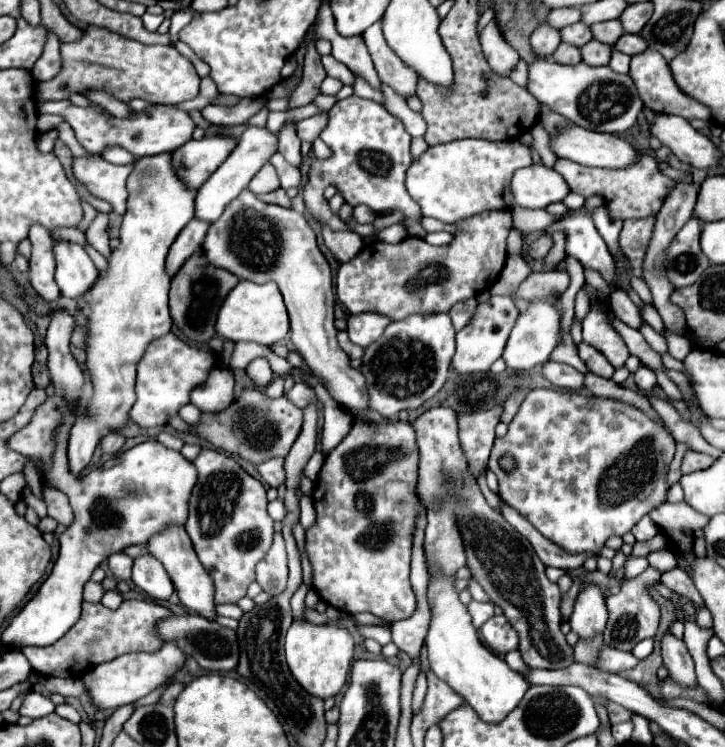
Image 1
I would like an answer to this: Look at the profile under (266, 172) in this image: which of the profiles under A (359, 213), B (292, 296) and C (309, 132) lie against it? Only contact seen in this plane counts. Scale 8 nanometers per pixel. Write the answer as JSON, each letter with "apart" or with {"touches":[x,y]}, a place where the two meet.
{"A":"apart","B":{"touches":[252,192]},"C":"apart"}

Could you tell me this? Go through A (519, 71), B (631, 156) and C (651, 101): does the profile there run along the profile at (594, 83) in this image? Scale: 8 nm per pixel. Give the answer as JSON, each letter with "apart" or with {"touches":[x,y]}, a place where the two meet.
{"A":{"touches":[526,75]},"B":{"touches":[594,131]},"C":{"touches":[635,90]}}

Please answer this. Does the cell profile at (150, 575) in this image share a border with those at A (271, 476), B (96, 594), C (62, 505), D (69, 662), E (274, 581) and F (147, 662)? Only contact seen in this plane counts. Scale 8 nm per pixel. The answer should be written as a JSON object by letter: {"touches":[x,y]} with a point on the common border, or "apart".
{"A":"apart","B":"apart","C":"apart","D":{"touches":[154,599]},"E":"apart","F":"apart"}

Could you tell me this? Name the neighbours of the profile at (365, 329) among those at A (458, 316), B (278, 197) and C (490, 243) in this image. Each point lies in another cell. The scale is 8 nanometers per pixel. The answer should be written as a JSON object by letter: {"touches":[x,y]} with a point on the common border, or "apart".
{"A":"apart","B":"apart","C":{"touches":[372,311]}}

